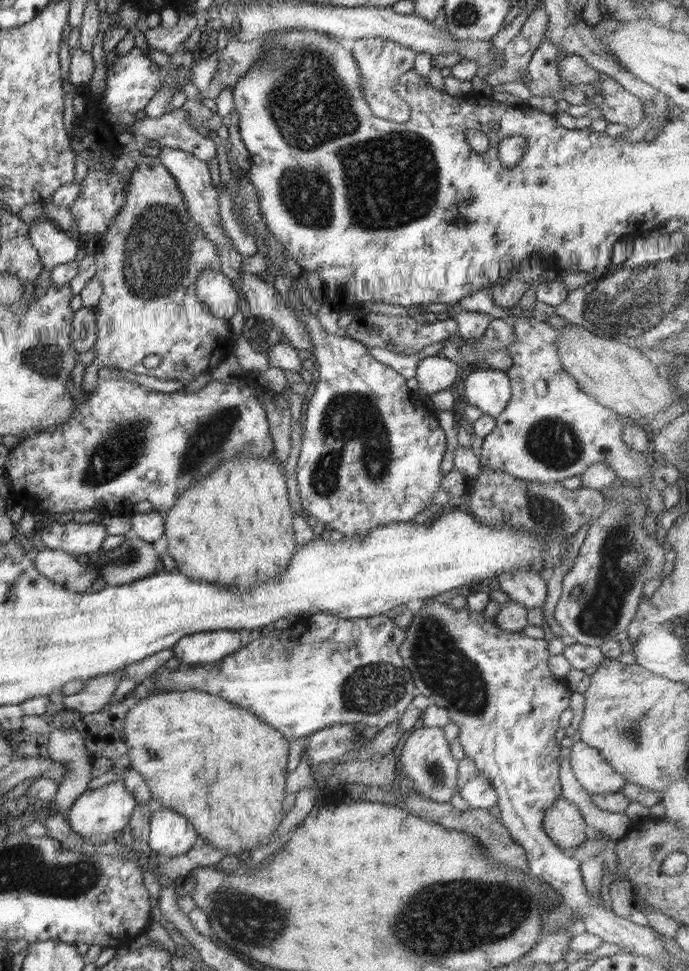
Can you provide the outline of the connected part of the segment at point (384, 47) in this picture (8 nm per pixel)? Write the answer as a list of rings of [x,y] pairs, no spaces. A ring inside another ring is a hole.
[[[358,39],[349,43],[353,57],[356,59],[361,74],[361,87],[363,95],[372,112],[380,118],[396,123],[407,121],[411,108],[409,104],[399,97],[395,86],[399,78],[414,67],[414,50],[387,39]]]

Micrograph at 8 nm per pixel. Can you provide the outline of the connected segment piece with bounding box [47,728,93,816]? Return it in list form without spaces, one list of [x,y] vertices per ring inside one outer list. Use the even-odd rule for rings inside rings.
[[[72,728],[51,729],[48,740],[49,758],[65,764],[64,780],[54,796],[56,806],[66,816],[76,799],[88,791],[92,760],[87,755],[82,736]]]

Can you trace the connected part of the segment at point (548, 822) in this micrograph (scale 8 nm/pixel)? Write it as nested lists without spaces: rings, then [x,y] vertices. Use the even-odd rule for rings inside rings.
[[[558,798],[543,818],[544,832],[560,847],[572,854],[588,837],[588,826],[575,804]]]

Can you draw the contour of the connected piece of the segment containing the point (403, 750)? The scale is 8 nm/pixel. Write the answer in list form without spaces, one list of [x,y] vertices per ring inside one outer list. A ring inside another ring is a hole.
[[[414,728],[405,736],[397,755],[402,764],[402,772],[411,781],[414,791],[428,799],[450,802],[460,782],[457,769],[459,761],[454,760],[450,750],[442,728]]]

